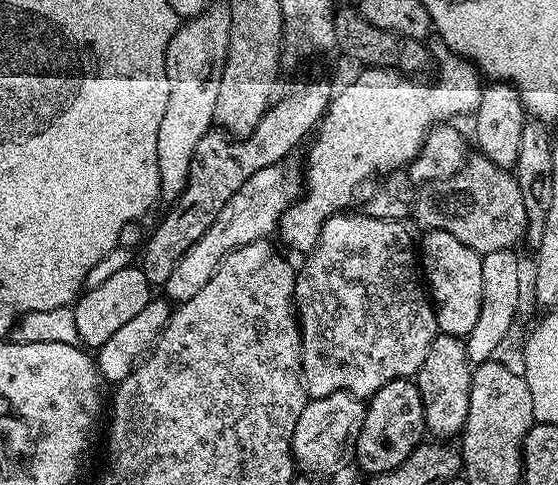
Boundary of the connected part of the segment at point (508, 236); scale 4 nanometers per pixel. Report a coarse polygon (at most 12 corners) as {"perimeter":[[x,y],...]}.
{"perimeter":[[476,153],[412,215],[481,257],[528,229],[511,170]]}

